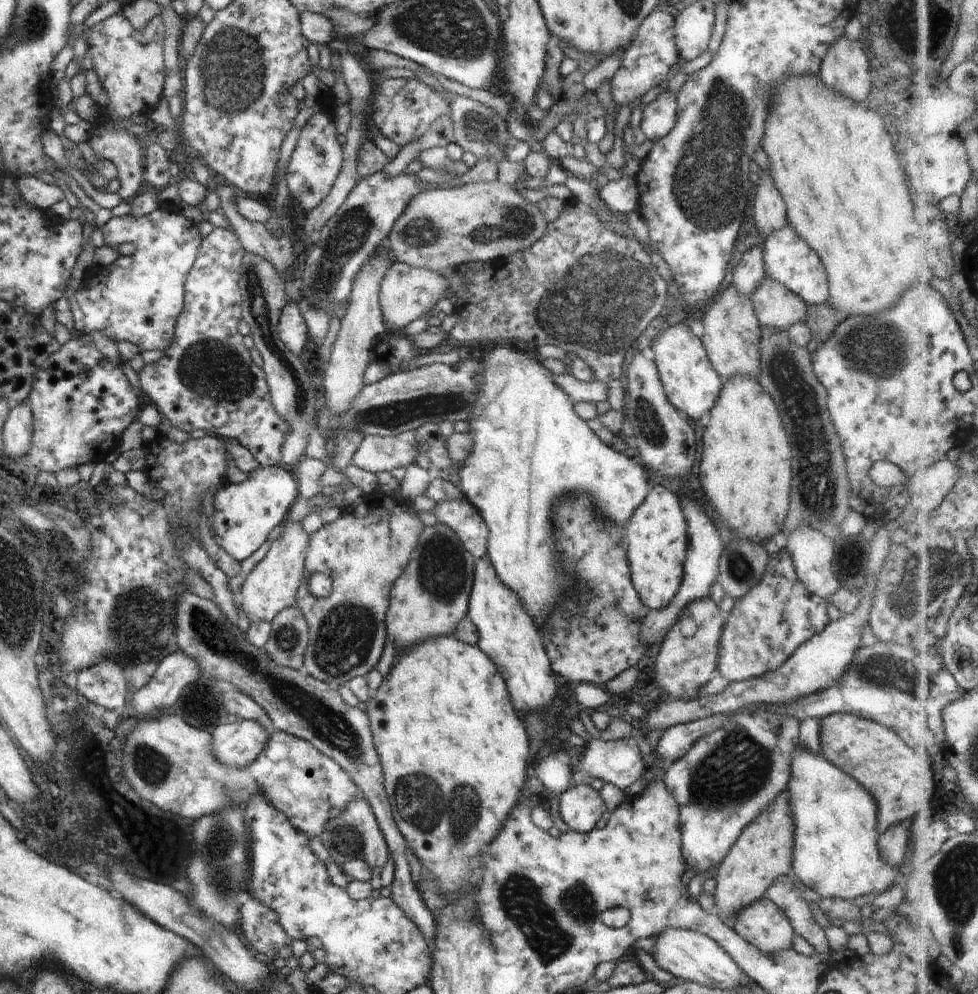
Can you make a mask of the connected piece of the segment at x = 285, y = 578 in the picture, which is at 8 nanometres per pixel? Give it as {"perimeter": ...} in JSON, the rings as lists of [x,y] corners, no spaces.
{"perimeter":[[[286,518],[287,528],[272,541],[265,557],[247,575],[240,588],[237,595],[239,607],[250,624],[258,621],[270,623],[280,611],[296,604],[297,590],[303,582],[305,552],[309,541],[309,534],[302,529],[300,523]]]}

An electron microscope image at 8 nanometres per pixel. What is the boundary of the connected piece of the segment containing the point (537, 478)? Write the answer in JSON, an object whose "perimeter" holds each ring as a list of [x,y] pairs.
{"perimeter":[[[500,342],[483,352],[479,363],[480,370],[475,376],[480,390],[478,406],[468,417],[470,428],[465,432],[473,445],[461,464],[459,485],[463,496],[488,525],[487,555],[496,574],[519,596],[525,611],[534,620],[551,613],[556,605],[564,602],[560,590],[567,577],[563,574],[561,558],[555,554],[551,508],[566,495],[577,498],[584,493],[593,502],[594,512],[600,511],[600,517],[610,519],[624,530],[634,509],[646,498],[648,472],[632,452],[614,451],[592,432],[587,421],[576,414],[568,393],[553,381],[553,372],[540,360]]]}

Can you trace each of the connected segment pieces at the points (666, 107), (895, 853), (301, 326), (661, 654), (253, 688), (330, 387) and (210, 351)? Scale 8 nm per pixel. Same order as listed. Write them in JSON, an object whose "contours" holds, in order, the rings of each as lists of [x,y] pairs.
{"contours":[[[[663,88],[659,95],[643,111],[639,127],[648,140],[661,139],[672,130],[676,116],[676,93]]],[[[909,823],[891,826],[878,837],[880,856],[892,866],[905,866],[905,857],[911,831]]],[[[290,296],[285,299],[286,306],[282,308],[279,318],[279,337],[293,355],[299,356],[308,342],[308,328],[303,317],[300,304]]],[[[711,597],[693,600],[681,610],[681,618],[692,616],[698,628],[693,636],[684,637],[676,623],[669,628],[661,641],[660,650],[656,656],[656,682],[660,684],[660,690],[664,692],[663,698],[667,700],[694,699],[697,690],[717,674],[723,614]]],[[[189,590],[178,593],[175,596],[175,635],[176,648],[191,656],[200,665],[202,672],[240,692],[248,693],[268,714],[275,730],[308,741],[349,774],[370,805],[394,858],[394,879],[389,885],[391,899],[431,945],[437,933],[437,924],[410,877],[407,844],[392,816],[382,765],[373,745],[369,716],[359,708],[346,704],[338,689],[333,689],[329,684],[310,675],[303,676],[297,670],[278,666],[268,658],[263,648],[256,648],[248,642],[247,635],[241,632],[237,623],[228,621],[212,599],[200,598]]],[[[385,243],[378,246],[357,272],[351,288],[352,296],[349,296],[349,301],[345,306],[346,314],[341,318],[342,328],[338,332],[334,346],[332,346],[332,360],[326,368],[326,376],[324,376],[322,386],[328,394],[326,406],[337,415],[346,412],[351,407],[352,400],[365,385],[363,376],[370,364],[369,352],[372,341],[380,333],[387,331],[383,323],[381,306],[378,304],[381,280],[388,268],[391,267],[390,254],[387,249],[389,248],[385,246]]],[[[215,228],[213,232],[202,239],[196,260],[189,270],[185,280],[185,295],[184,295],[184,308],[182,312],[178,315],[175,324],[175,331],[171,343],[164,349],[164,356],[159,360],[145,364],[142,369],[137,372],[138,380],[140,383],[140,392],[144,392],[150,402],[154,402],[155,408],[158,410],[162,416],[166,416],[170,421],[170,426],[175,426],[180,428],[180,430],[185,430],[186,432],[192,432],[196,430],[202,434],[210,434],[215,437],[220,437],[223,440],[238,442],[248,448],[252,453],[252,456],[259,462],[262,466],[282,466],[282,456],[281,450],[284,444],[286,435],[289,431],[288,423],[282,420],[275,408],[271,403],[270,389],[266,382],[266,375],[262,368],[259,368],[250,357],[250,351],[244,345],[242,338],[238,332],[237,326],[241,319],[241,290],[239,287],[240,278],[240,267],[242,264],[242,259],[245,255],[245,248],[242,246],[240,239],[236,236],[236,233],[231,229],[219,229]]]]}

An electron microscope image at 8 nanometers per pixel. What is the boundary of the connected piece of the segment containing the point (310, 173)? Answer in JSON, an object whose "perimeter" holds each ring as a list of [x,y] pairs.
{"perimeter":[[[321,108],[301,127],[299,141],[284,172],[284,184],[288,185],[290,200],[296,200],[296,204],[300,204],[300,208],[305,208],[306,212],[314,210],[328,196],[340,174],[343,148],[336,139],[337,135],[328,109]]]}

